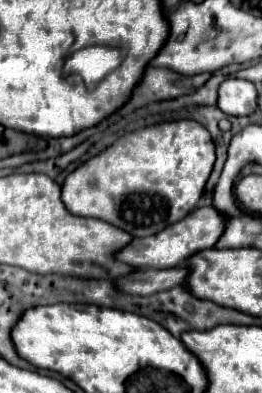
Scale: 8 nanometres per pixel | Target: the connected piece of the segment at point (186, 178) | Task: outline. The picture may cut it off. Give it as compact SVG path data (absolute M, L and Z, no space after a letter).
M189 119L161 123L155 127L129 133L127 137L121 137L117 143L107 147L101 155L77 167L65 179L61 197L65 207L73 215L95 217L115 227L121 227L133 233L135 237L147 237L185 219L185 215L197 207L197 201L201 199L205 183L213 171L213 163L215 163L215 145L205 127Z

